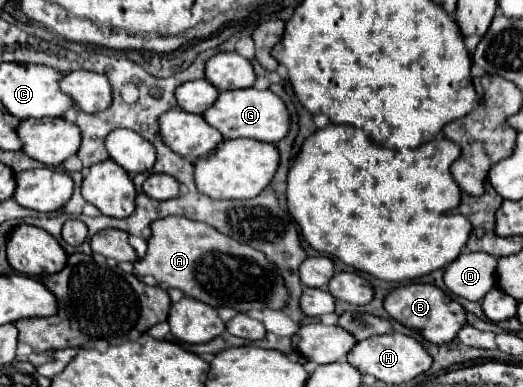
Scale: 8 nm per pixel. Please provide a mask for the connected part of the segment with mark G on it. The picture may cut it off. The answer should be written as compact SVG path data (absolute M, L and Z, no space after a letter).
M254 87L248 89L234 89L234 91L220 91L218 99L208 107L202 115L208 125L218 129L224 139L236 139L236 137L250 137L256 141L266 143L278 143L290 127L290 115L286 111L284 101L274 95L270 89L258 91Z

